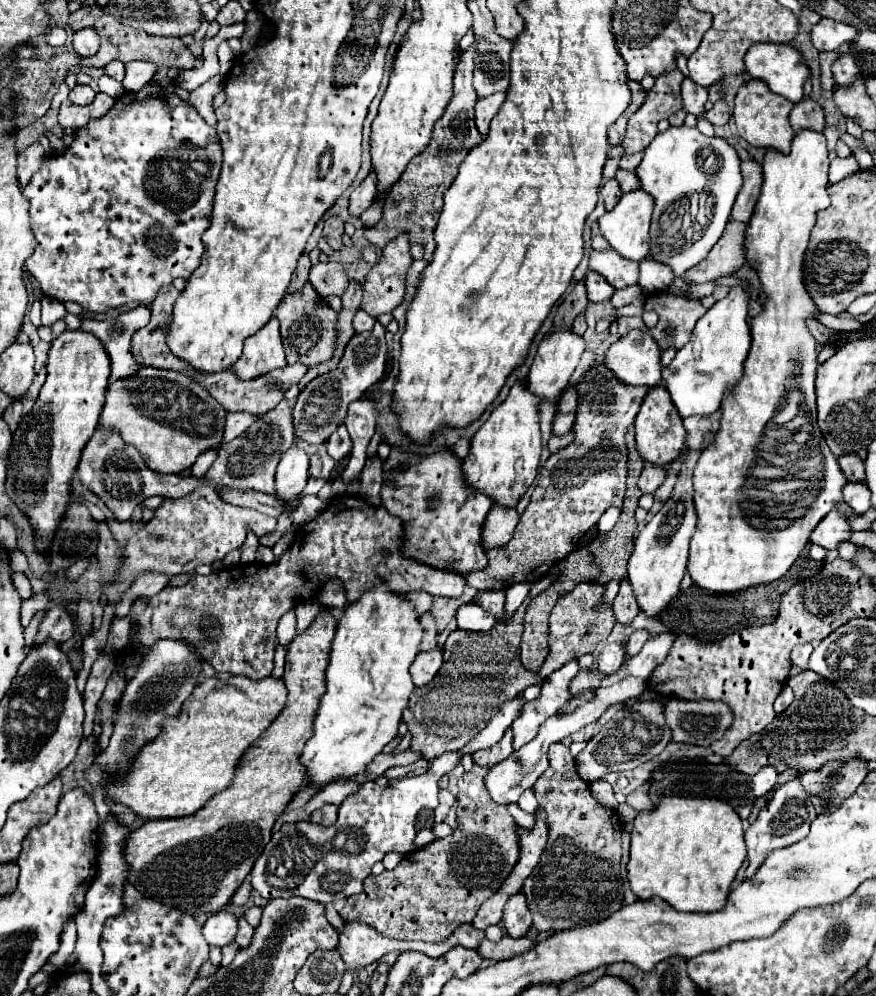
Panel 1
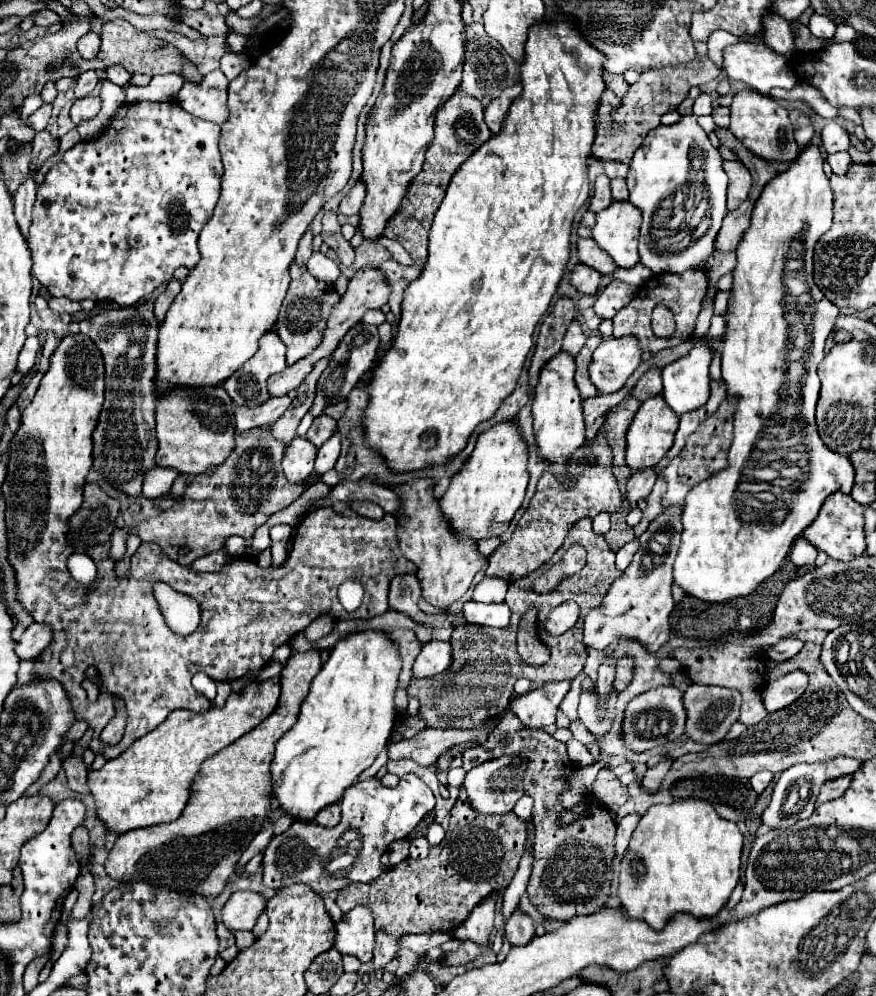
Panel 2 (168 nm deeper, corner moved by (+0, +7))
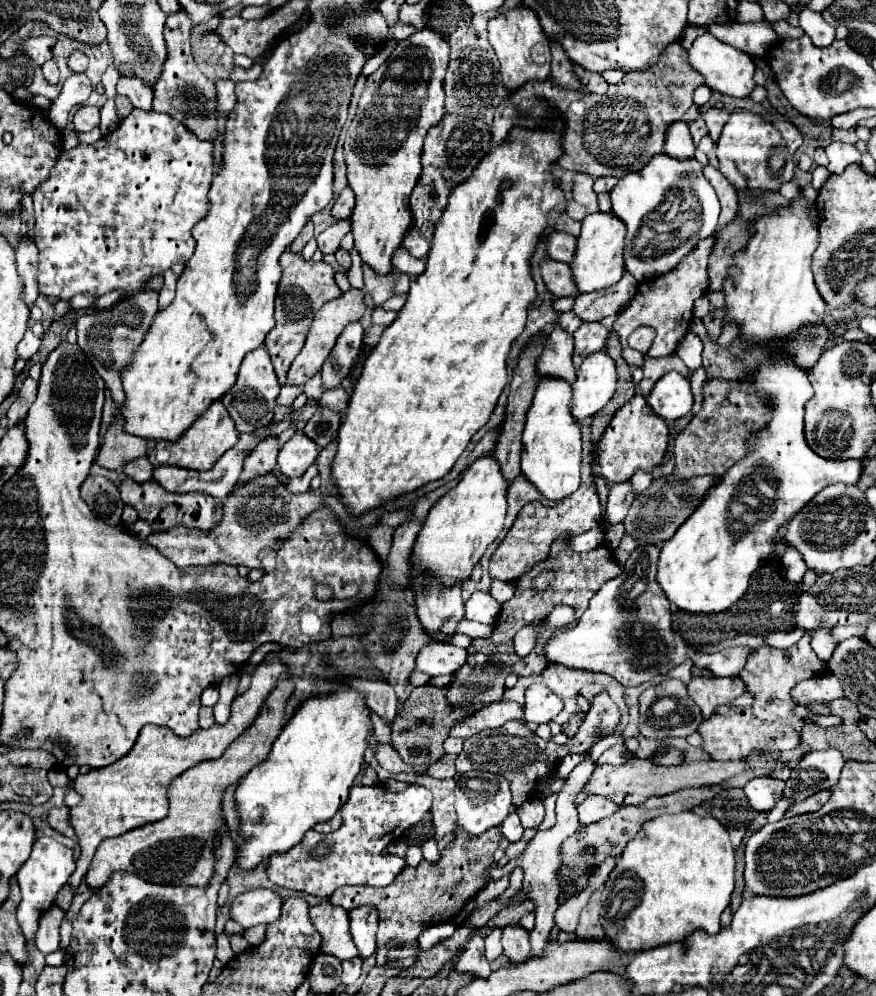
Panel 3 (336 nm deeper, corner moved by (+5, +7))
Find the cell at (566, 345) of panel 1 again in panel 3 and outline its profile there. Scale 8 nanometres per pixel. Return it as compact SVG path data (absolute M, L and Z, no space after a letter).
M541 379L533 405L527 411L523 431L521 473L549 499L559 501L579 489L581 471L581 423L571 413L571 383L563 379Z

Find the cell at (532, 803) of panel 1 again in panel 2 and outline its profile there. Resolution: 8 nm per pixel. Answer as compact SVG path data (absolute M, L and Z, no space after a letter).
M524 795L524 797L516 803L514 813L516 813L522 821L528 821L528 819L530 819L530 815L532 815L532 799L530 799L528 795Z

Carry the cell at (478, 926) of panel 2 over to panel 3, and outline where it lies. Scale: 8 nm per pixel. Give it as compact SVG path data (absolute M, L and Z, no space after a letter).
M473 929L471 931L469 945L459 955L455 969L461 971L461 973L473 973L475 977L491 975L489 961L485 959L485 937L481 935L481 929Z

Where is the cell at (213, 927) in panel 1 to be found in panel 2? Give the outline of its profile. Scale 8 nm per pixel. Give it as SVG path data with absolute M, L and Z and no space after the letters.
M236 891L222 909L222 921L230 931L252 931L266 903L256 891Z

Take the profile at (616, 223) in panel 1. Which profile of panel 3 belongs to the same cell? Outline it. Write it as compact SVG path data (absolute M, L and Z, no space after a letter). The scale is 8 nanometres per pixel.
M597 211L583 219L583 229L581 235L577 237L577 253L571 263L579 293L591 293L611 287L621 279L621 275L625 273L623 247L625 247L625 225L613 213Z

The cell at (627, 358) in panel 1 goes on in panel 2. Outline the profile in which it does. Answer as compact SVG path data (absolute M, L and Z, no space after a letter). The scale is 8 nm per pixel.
M604 337L604 343L592 355L588 367L598 393L616 393L640 365L640 347L634 337Z

